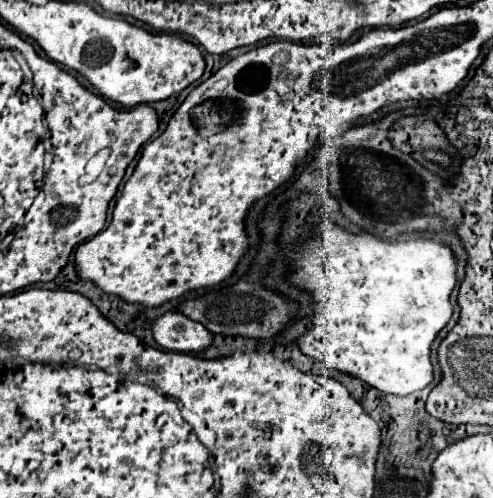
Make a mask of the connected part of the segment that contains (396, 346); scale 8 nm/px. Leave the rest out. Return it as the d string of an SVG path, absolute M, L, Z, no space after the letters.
M323 217L319 239L293 253L293 261L293 283L311 291L315 309L315 327L299 339L299 347L305 355L315 357L329 369L359 377L383 393L409 395L423 389L433 379L433 365L429 361L431 343L453 313L449 295L455 287L457 275L451 249L431 239L387 243L367 233L349 235L331 219Z

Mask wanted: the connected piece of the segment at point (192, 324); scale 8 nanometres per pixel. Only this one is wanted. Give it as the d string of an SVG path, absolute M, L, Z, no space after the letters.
M165 313L153 325L155 341L171 351L199 353L213 345L213 333L183 313Z

